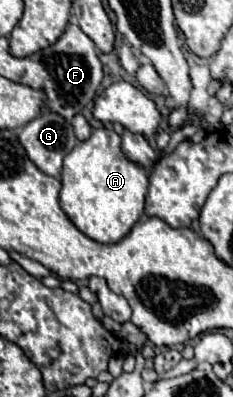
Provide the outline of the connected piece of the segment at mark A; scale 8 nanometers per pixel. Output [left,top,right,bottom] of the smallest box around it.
[59,128,149,244]

